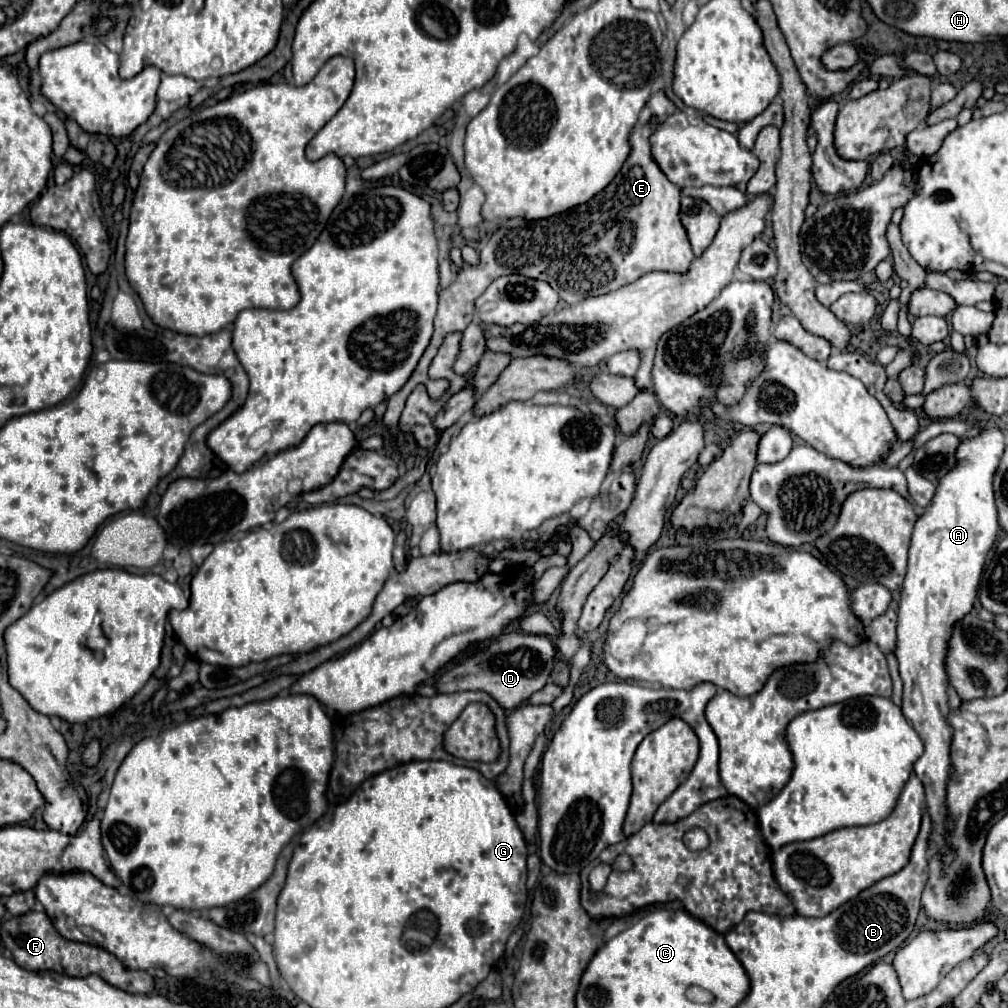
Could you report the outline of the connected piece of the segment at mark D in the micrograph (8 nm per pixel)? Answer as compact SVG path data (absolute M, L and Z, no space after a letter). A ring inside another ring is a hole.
M519 633L501 635L487 649L481 649L475 655L461 661L459 665L447 669L437 681L437 691L455 693L467 689L481 689L491 697L495 697L495 701L501 707L511 711L523 705L533 693L537 693L547 685L555 669L555 661L557 661L557 647L551 643L547 635L519 635Z

